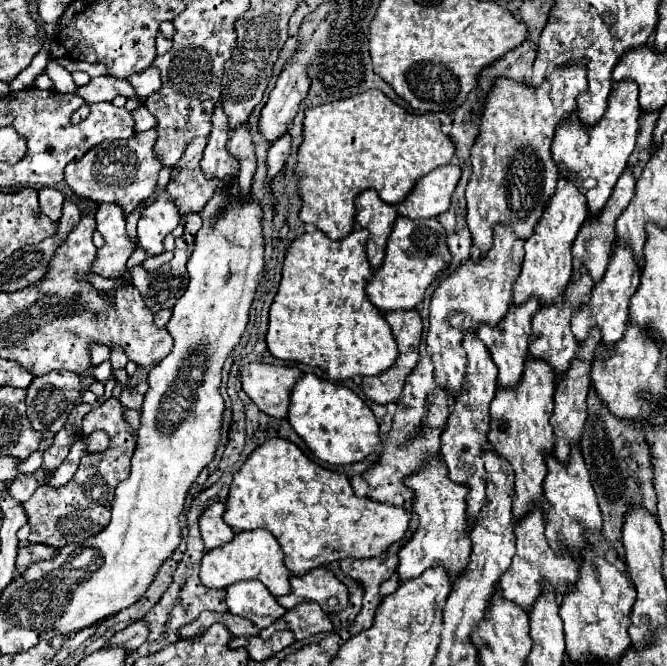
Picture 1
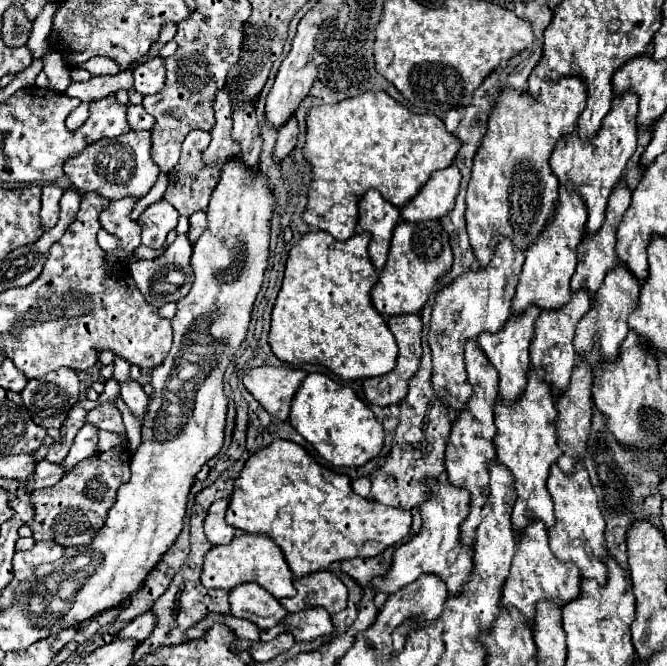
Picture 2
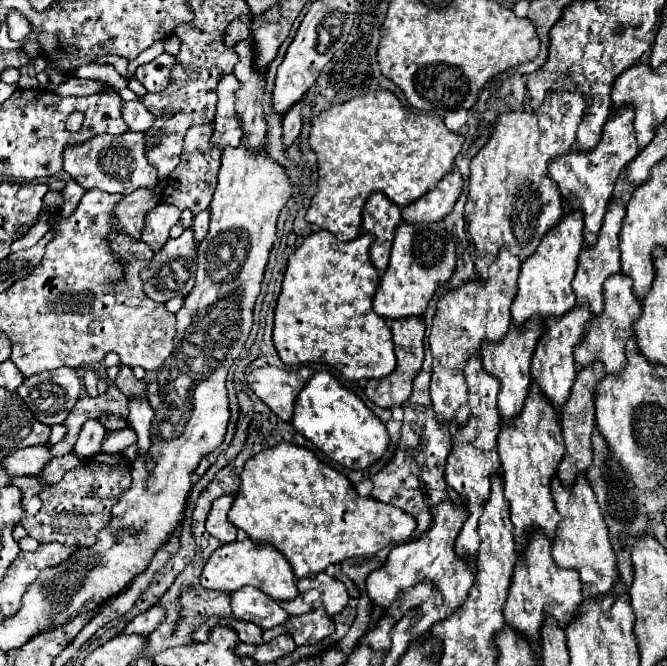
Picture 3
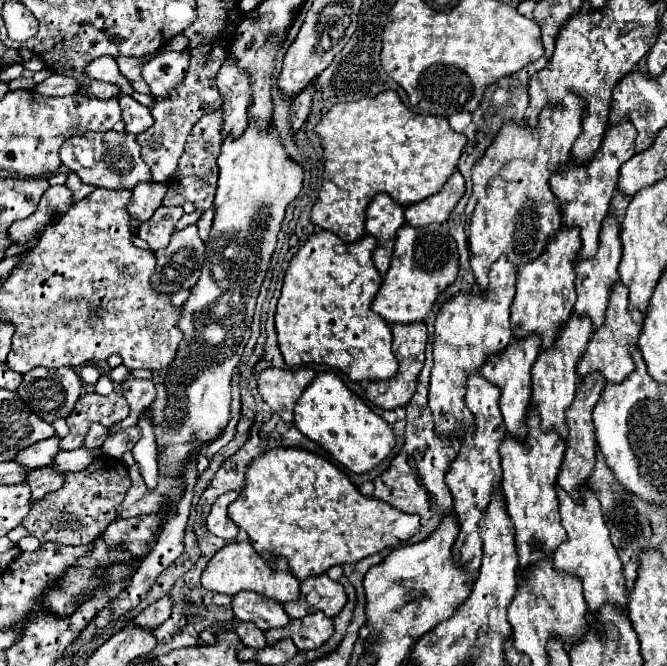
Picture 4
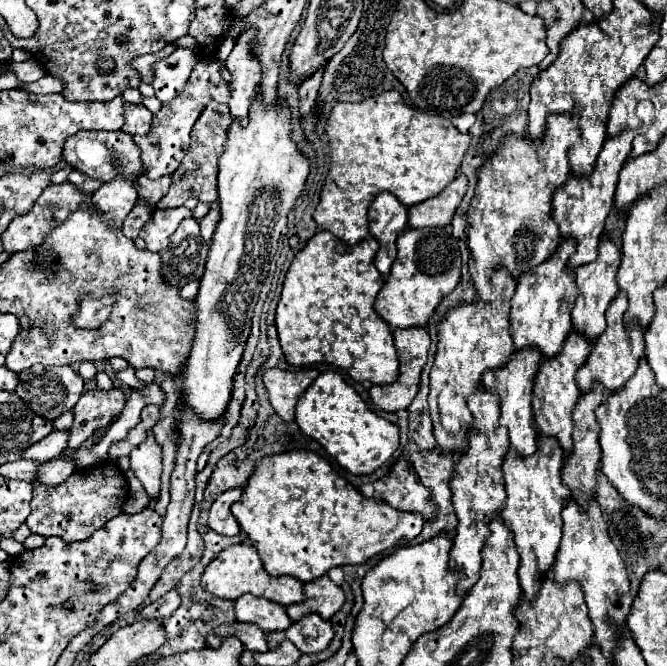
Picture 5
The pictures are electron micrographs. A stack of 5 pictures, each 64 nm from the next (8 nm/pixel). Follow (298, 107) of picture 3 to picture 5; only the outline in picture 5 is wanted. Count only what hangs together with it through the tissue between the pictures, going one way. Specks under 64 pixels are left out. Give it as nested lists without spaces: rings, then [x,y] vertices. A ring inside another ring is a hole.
[[[326,66],[318,68],[318,72],[314,72],[312,76],[308,76],[308,80],[304,80],[300,84],[300,90],[298,92],[300,92],[300,114],[302,116],[306,116],[312,110],[314,102],[316,102],[316,94],[318,94],[318,88],[320,88],[320,82],[322,82],[324,68]]]

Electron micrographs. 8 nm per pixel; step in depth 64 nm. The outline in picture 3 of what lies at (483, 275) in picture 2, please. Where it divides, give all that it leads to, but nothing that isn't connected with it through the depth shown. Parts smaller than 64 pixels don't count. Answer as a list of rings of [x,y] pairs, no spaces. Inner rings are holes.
[[[506,248],[500,250],[498,258],[490,264],[490,276],[480,282],[468,282],[460,288],[444,294],[438,302],[438,310],[432,322],[430,332],[430,350],[434,356],[432,364],[432,382],[430,382],[430,398],[436,412],[436,420],[450,424],[456,422],[458,427],[464,426],[472,412],[466,402],[466,380],[464,380],[464,364],[470,356],[478,356],[484,342],[500,342],[510,330],[510,304],[516,296],[516,280],[520,272],[518,256],[510,254]]]

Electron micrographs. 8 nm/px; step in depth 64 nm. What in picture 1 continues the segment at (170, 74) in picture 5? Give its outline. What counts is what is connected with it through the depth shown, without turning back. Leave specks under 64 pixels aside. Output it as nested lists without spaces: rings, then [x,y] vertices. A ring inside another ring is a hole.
[[[150,64],[150,68],[146,72],[132,74],[128,80],[130,80],[130,84],[134,86],[134,90],[136,90],[136,94],[140,98],[146,98],[148,94],[160,90],[160,84],[162,84],[160,72],[158,72],[158,68],[154,64]]]

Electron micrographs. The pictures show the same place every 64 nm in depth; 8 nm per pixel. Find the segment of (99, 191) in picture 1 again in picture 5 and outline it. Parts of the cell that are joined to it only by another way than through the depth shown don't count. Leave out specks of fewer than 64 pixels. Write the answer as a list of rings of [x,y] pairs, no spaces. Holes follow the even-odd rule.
[[[80,130],[74,136],[70,136],[64,144],[64,152],[62,158],[76,170],[92,176],[92,178],[100,178],[104,182],[120,176],[124,180],[130,178],[138,178],[142,174],[142,162],[140,162],[140,150],[138,146],[132,142],[130,134],[124,132],[86,132]]]

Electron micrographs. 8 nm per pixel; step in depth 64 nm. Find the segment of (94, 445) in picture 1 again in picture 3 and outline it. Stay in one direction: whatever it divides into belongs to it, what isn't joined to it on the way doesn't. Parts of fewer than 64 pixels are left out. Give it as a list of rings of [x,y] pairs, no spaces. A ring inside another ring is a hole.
[[[122,428],[122,430],[112,430],[106,434],[102,450],[106,454],[120,454],[132,444],[136,444],[136,432],[132,428]]]

